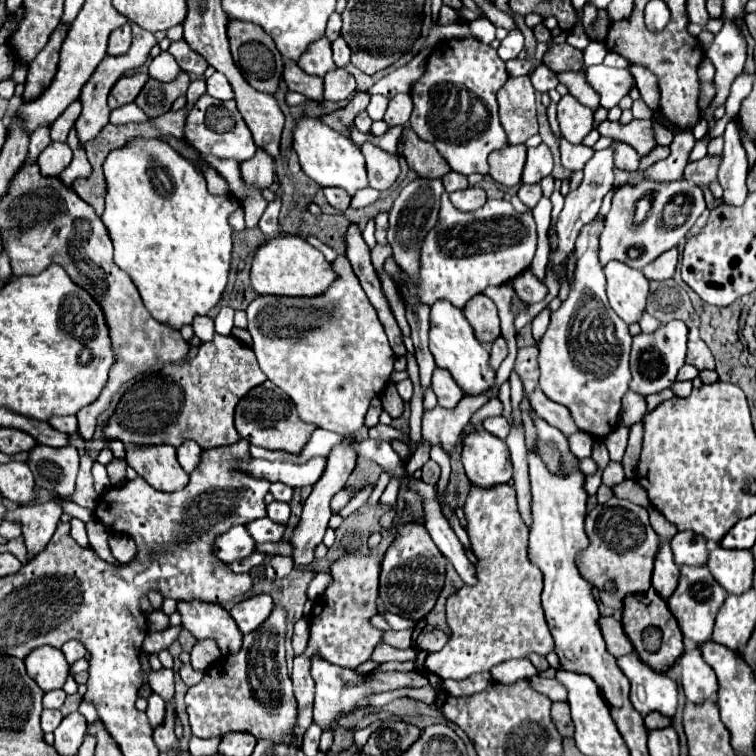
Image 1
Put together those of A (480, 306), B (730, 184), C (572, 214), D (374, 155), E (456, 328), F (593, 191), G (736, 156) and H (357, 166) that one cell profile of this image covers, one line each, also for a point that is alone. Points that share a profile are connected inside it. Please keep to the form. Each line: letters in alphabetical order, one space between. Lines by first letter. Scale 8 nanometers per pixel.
A
B G
C F
D
E
H

